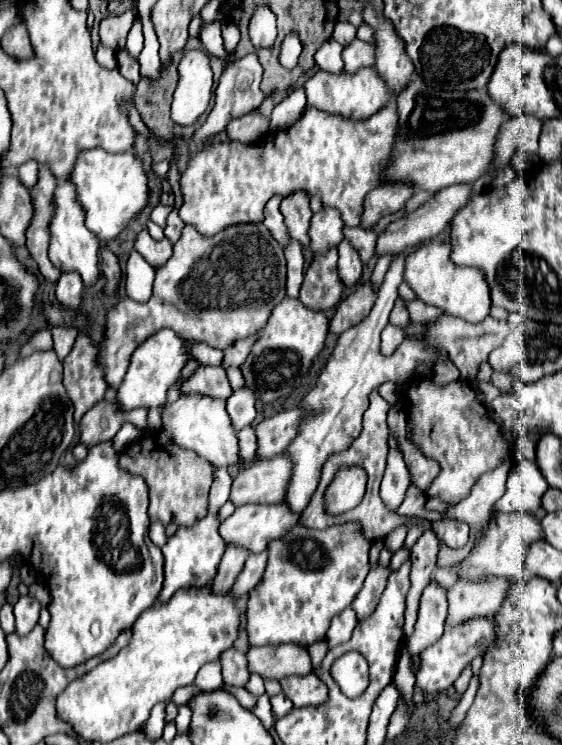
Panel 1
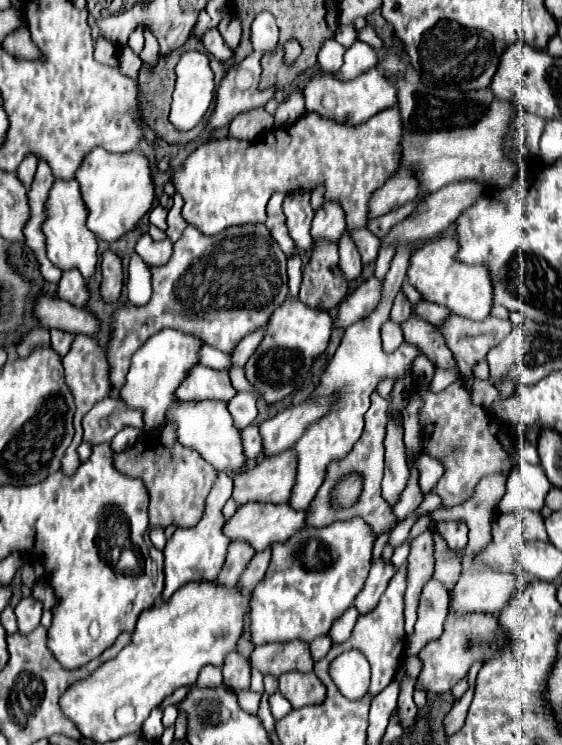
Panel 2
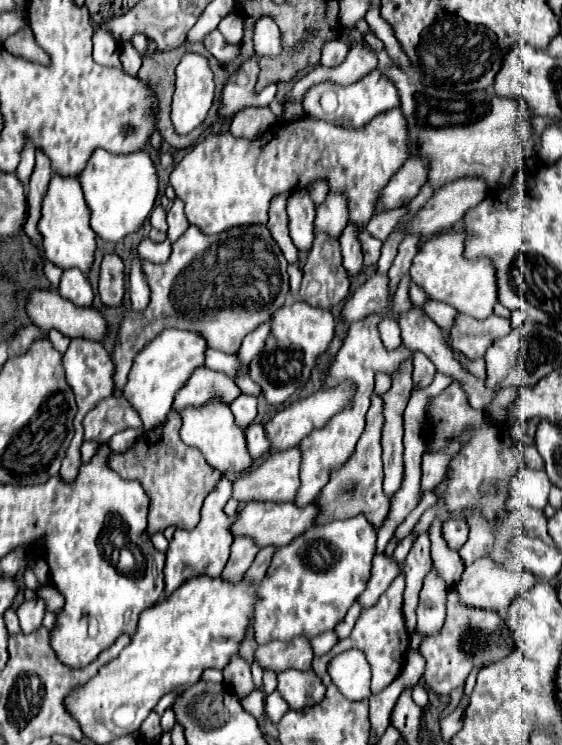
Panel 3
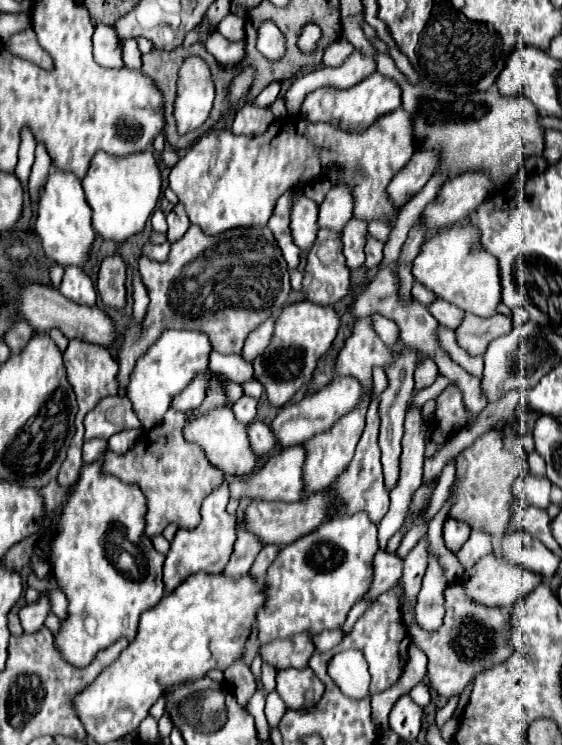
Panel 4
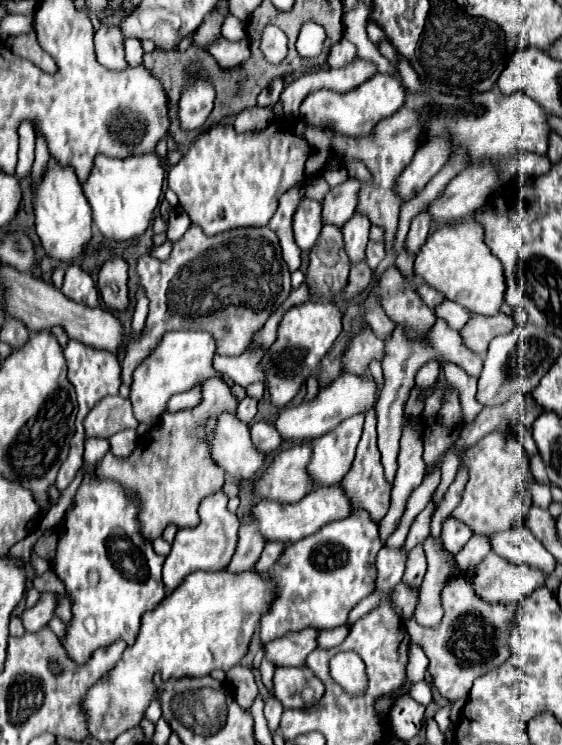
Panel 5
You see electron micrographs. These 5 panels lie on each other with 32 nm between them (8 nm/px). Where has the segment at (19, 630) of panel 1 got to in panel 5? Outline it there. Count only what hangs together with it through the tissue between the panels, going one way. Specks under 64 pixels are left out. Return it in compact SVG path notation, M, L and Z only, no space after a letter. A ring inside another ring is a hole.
M44 592L44 594L40 596L40 600L38 600L32 608L26 608L26 610L20 614L26 632L36 632L36 630L44 628L44 626L48 624L48 620L54 616L54 608L56 608L56 598L54 598L54 594Z

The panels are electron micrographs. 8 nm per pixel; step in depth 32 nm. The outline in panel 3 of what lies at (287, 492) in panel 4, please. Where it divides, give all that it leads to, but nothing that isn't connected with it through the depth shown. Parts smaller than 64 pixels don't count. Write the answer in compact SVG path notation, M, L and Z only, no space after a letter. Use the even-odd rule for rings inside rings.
M290 448L268 456L258 468L248 470L234 480L234 498L238 502L294 502L300 470L300 450ZM252 472L260 472L260 478Z

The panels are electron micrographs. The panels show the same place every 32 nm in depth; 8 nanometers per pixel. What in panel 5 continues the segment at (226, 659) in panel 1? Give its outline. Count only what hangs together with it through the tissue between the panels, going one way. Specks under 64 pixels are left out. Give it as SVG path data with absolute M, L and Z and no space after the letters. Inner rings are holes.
M238 664L236 668L230 668L226 672L226 680L234 688L234 698L240 704L240 708L248 710L252 706L252 700L258 694L252 670L246 668L246 666L242 666L242 664Z

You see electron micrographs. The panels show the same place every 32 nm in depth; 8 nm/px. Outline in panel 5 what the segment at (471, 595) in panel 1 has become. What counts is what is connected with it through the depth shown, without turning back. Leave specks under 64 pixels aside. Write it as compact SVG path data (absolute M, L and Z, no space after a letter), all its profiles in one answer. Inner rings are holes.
M490 552L470 574L476 596L490 604L518 604L530 596L546 576L536 568L518 566Z

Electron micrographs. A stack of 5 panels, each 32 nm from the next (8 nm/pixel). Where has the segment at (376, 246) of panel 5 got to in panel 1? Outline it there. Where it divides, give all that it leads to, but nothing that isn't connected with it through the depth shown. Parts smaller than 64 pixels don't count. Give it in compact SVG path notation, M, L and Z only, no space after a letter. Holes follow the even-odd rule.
M344 226L344 238L348 238L348 242L360 254L360 260L364 264L372 260L374 248L376 248L376 234L374 232L366 232L362 228L348 228L348 226Z

